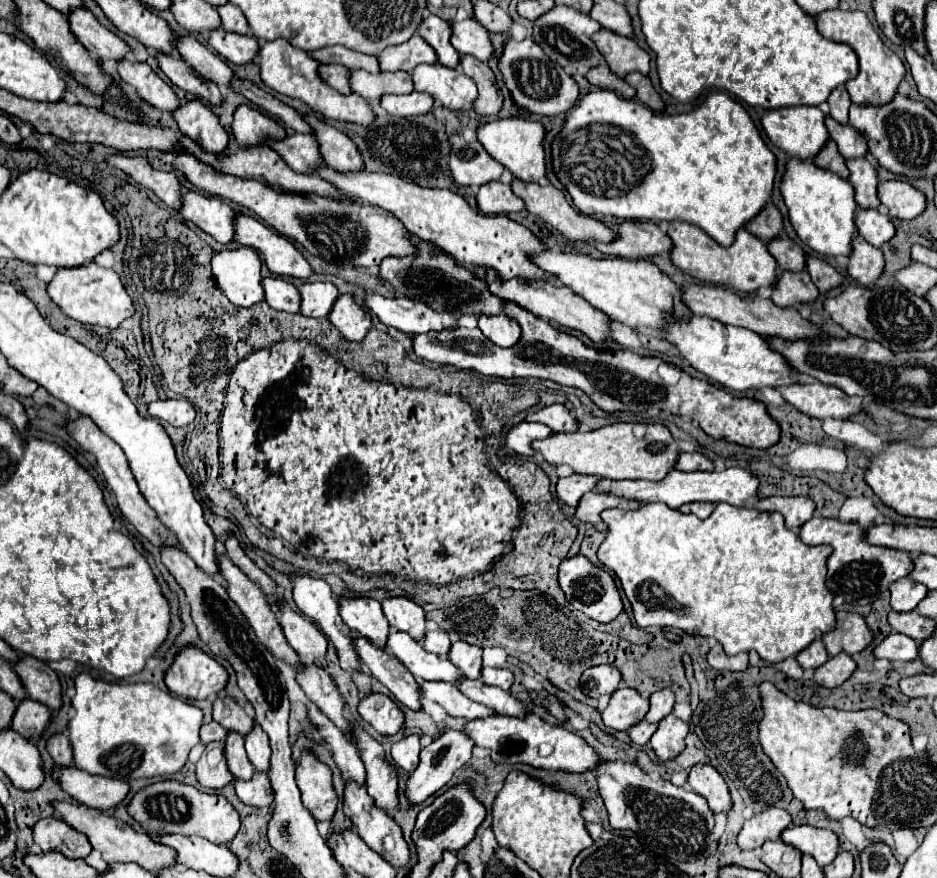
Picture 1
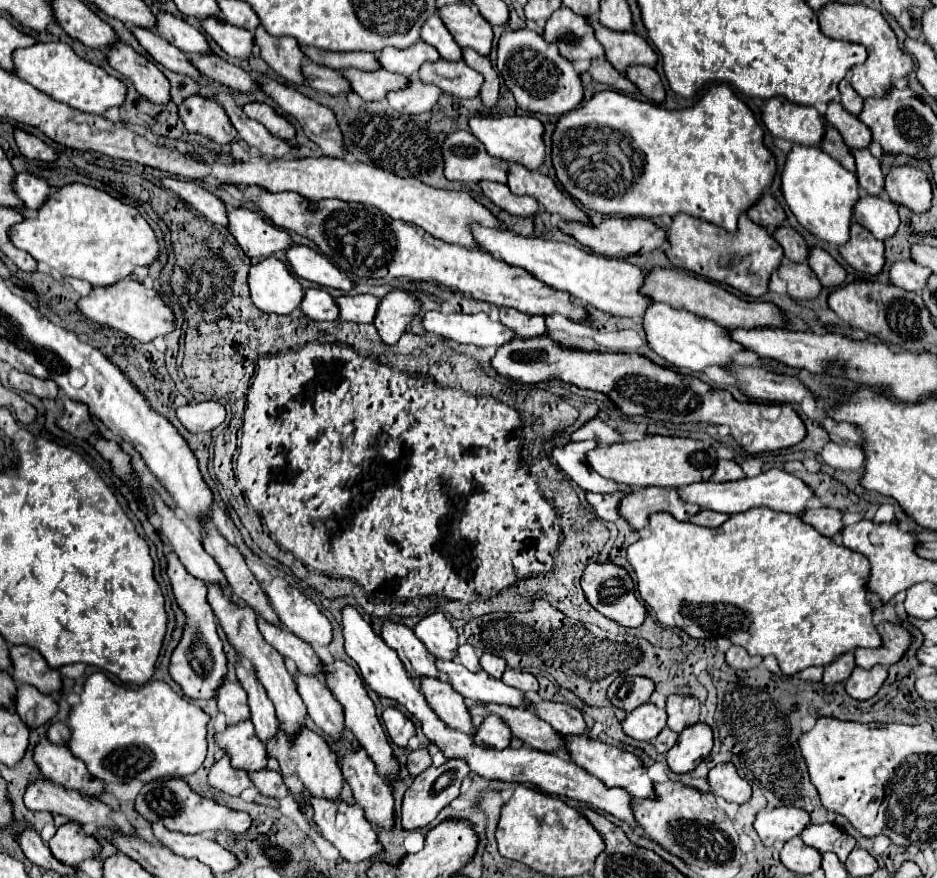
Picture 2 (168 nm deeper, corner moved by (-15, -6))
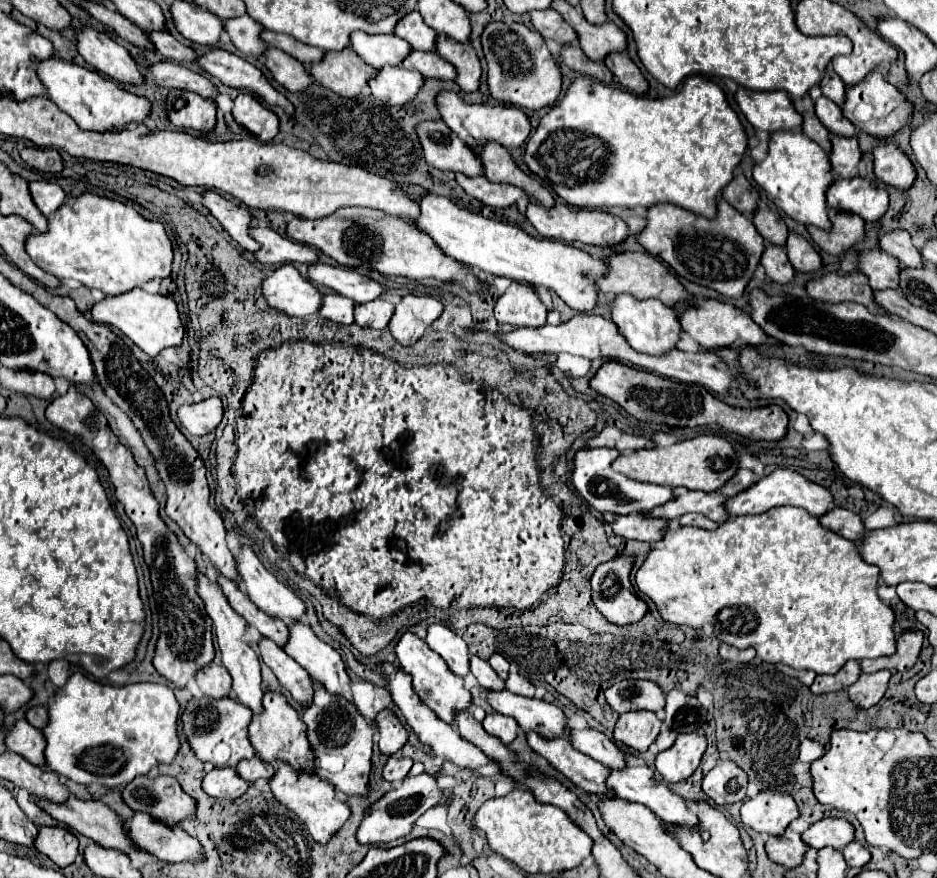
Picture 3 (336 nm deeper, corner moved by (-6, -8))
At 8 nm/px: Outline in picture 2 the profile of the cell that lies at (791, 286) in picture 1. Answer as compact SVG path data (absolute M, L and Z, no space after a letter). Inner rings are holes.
M782 263L776 269L778 277L786 281L788 285L788 295L792 299L814 299L822 285L816 279L814 271L808 267L808 263Z

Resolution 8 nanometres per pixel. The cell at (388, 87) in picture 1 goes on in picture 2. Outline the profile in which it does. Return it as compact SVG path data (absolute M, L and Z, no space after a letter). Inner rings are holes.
M350 67L348 71L340 71L344 79L350 83L352 91L360 95L364 101L380 101L388 91L396 91L408 85L408 79L390 71L360 71Z

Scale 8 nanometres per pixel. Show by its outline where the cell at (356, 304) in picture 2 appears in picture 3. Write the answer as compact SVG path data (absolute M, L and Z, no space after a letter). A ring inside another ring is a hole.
M375 299L369 303L357 303L353 317L355 323L359 327L367 327L367 329L385 329L387 321L391 319L393 313L393 305L383 301L383 299Z

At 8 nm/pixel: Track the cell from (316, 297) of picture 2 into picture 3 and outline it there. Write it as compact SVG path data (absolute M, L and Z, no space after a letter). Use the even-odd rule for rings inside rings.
M331 293L323 297L323 305L319 309L319 317L333 321L333 323L343 323L343 325L351 325L351 313L353 313L355 301L339 295L339 293Z

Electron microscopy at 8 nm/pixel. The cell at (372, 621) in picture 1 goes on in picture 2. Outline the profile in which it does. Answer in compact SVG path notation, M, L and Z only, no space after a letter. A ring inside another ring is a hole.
M384 621L382 639L390 649L398 653L414 681L420 681L422 677L440 677L440 671L436 671L436 657L424 647L424 643L414 635L410 627Z

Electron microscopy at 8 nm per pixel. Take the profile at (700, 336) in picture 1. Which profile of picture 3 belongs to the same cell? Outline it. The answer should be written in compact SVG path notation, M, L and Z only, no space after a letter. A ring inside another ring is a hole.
M617 295L613 303L613 323L619 327L619 333L631 343L635 351L657 355L657 357L677 349L677 341L681 339L683 333L679 313L673 307L663 305L659 299L639 301L631 295Z

